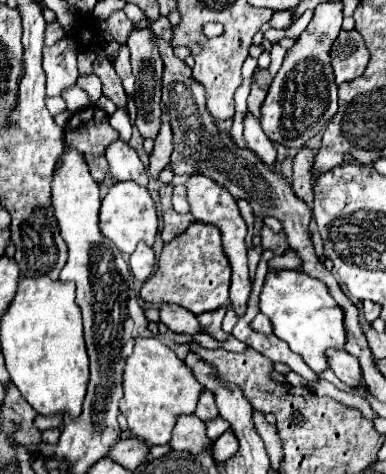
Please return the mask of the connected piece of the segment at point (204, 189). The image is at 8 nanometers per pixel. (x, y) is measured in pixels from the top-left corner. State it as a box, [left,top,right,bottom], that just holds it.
[186,176,250,318]

